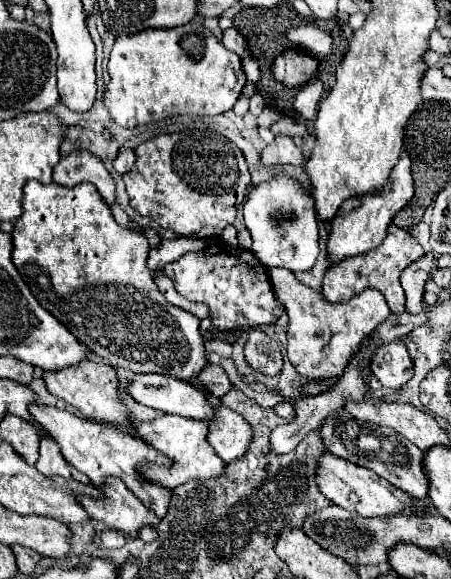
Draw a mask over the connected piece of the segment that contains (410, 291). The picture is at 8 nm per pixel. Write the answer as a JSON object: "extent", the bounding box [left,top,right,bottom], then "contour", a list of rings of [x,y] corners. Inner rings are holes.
{"extent":[401,253,433,313],"contour":[[[433,253],[409,265],[401,275],[401,285],[405,289],[405,309],[409,313],[419,313],[423,307],[423,285],[433,267]]]}

